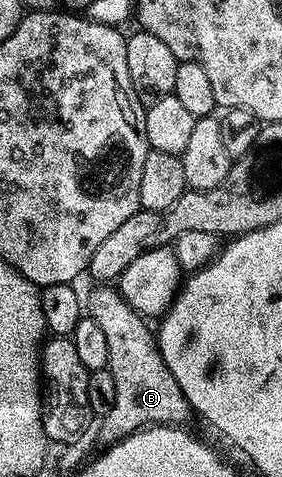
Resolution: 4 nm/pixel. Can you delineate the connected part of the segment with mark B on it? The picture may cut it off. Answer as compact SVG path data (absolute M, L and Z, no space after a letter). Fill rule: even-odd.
M108 283L95 287L97 289L90 290L88 297L86 293L86 313L94 318L106 335L107 368L110 375L114 375L116 388L114 407L103 418L101 439L104 443L115 443L121 437L150 425L183 426L188 413L190 417L190 406L164 362L164 354L153 330L152 333L148 330L149 322L125 303L119 288Z

